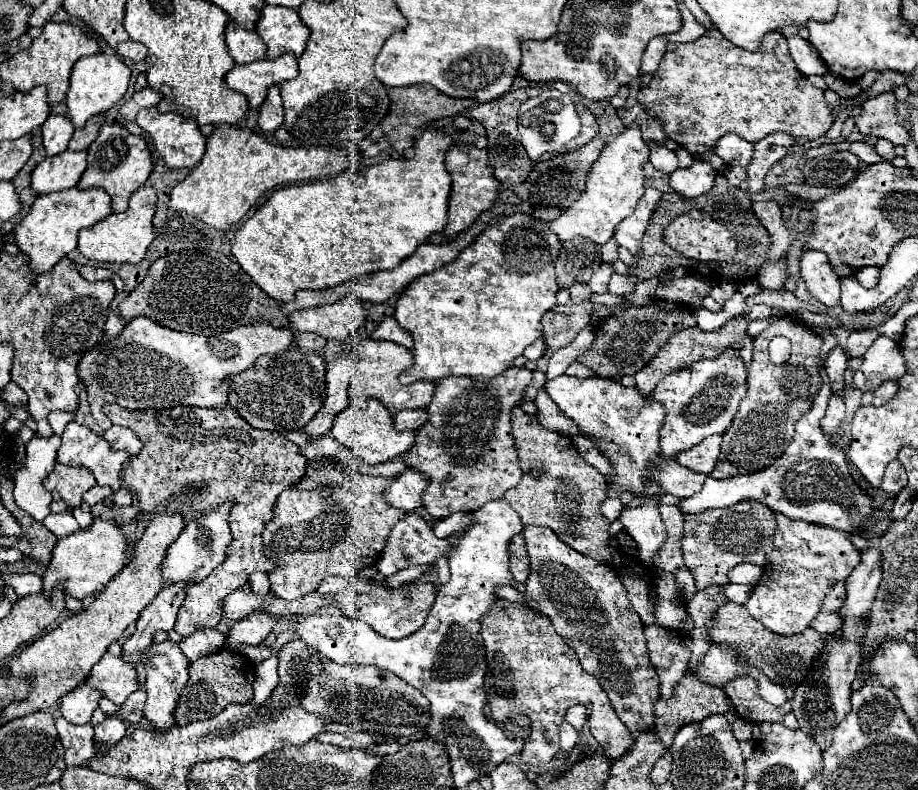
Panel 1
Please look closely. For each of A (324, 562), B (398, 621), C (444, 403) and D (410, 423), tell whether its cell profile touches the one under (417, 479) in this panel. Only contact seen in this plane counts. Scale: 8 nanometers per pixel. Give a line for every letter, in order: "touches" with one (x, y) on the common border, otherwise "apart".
A: touches (388, 502)
B: apart
C: touches (425, 485)
D: apart

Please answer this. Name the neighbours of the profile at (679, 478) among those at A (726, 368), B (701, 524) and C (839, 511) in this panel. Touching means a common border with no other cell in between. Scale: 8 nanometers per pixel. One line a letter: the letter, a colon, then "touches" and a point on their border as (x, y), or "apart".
A: touches (660, 427)
B: apart
C: touches (696, 492)

